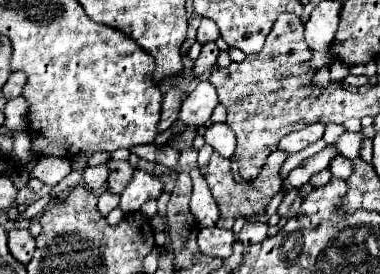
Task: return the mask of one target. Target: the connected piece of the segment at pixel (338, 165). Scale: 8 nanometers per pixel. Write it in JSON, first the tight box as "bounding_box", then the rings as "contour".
{"bounding_box":[329,156,353,180],"contour":[[[335,156],[333,162],[329,164],[329,170],[333,172],[335,178],[347,180],[347,178],[353,174],[353,160],[349,160],[349,158],[345,158],[345,156]]]}

